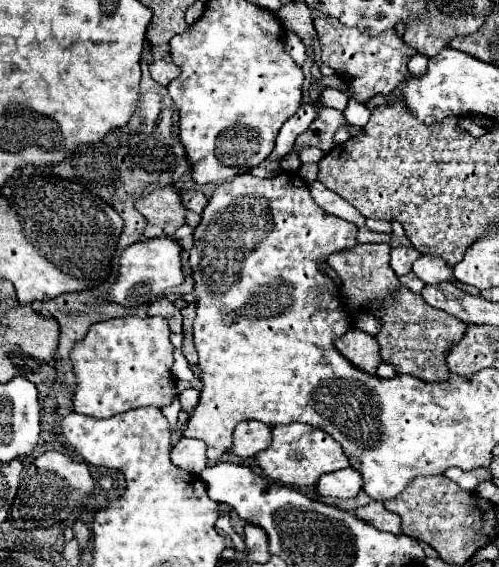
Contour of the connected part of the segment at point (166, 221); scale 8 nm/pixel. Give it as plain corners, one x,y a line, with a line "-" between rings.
166,186
136,200
136,208
146,216
148,226
142,238
172,236
186,222
186,206
182,204
180,190

